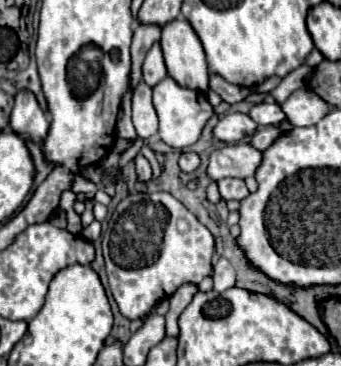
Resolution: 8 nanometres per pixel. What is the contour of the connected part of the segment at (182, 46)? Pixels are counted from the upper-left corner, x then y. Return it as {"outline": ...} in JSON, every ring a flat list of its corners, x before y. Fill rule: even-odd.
{"outline":[[185,18,171,20,163,26,161,48,171,78,175,78,181,86,199,92,209,90,205,50,201,48,201,40,197,40,193,26]]}

